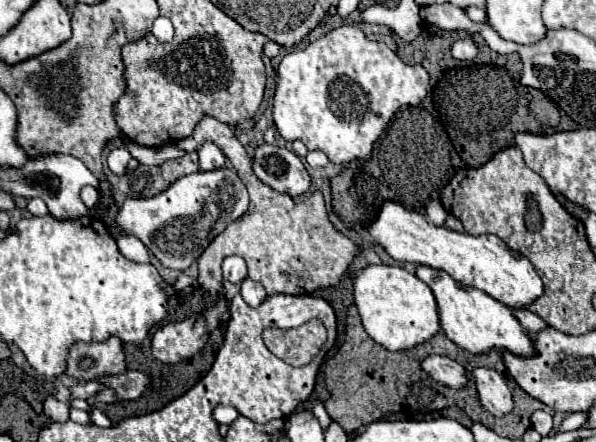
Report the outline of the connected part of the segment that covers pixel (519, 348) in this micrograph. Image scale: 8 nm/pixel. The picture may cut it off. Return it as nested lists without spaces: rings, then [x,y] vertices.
[[[418,266],[416,276],[422,282],[426,282],[434,292],[434,298],[438,302],[442,332],[462,350],[470,354],[488,354],[490,350],[496,350],[496,352],[508,350],[510,354],[520,356],[520,358],[530,358],[536,354],[534,342],[530,340],[522,324],[518,322],[518,318],[512,314],[512,310],[506,304],[490,298],[482,290],[462,286],[454,282],[446,272],[430,268],[430,266]]]

